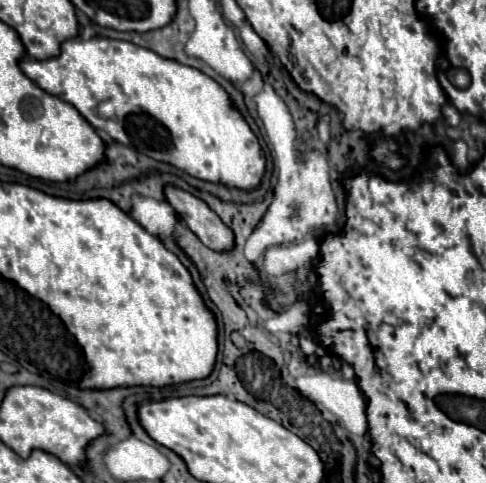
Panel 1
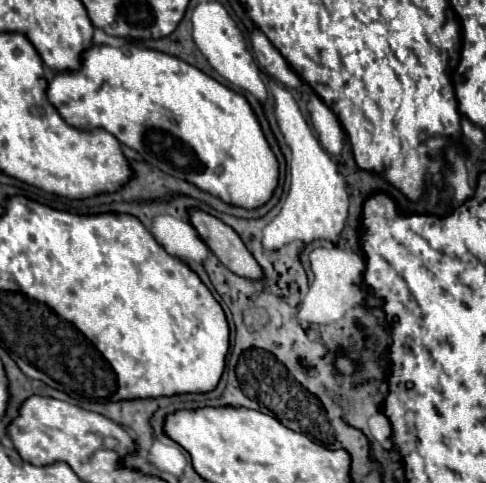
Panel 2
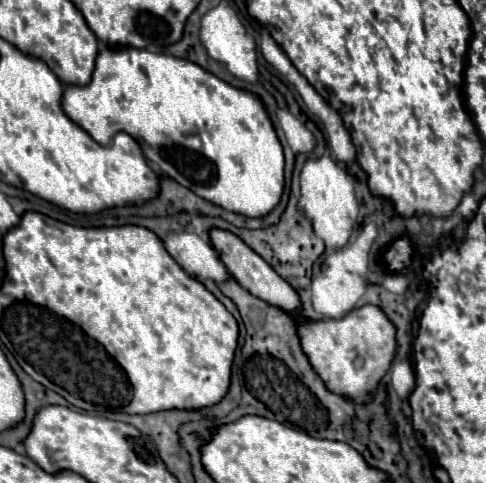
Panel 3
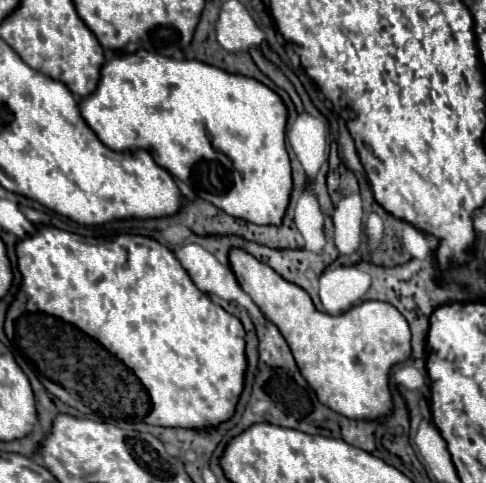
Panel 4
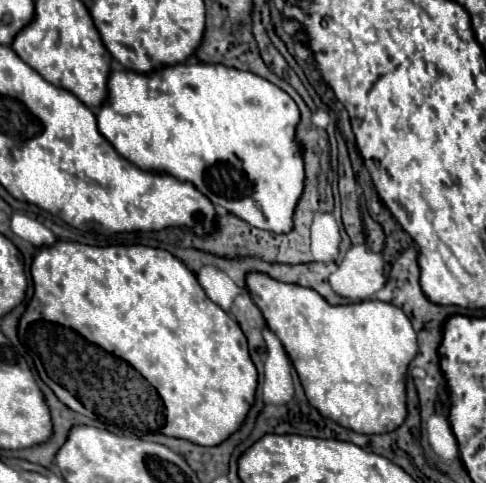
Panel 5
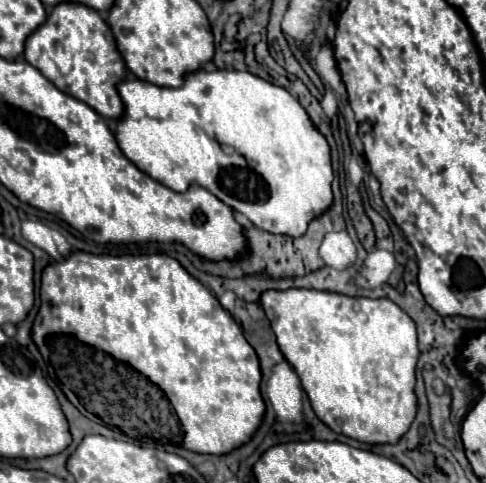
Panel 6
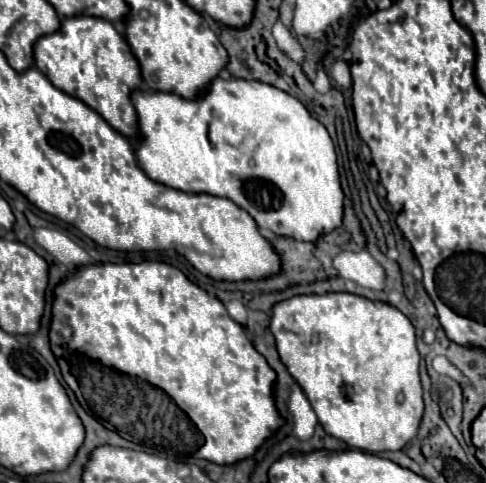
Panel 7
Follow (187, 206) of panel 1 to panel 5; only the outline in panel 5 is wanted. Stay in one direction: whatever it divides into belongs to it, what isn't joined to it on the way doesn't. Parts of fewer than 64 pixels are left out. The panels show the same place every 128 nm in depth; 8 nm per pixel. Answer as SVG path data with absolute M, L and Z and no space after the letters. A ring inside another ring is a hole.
M248 272L246 290L280 338L310 404L322 416L362 434L390 432L404 422L404 376L418 346L416 332L400 308L380 300L330 306L318 292L272 280L264 272Z

